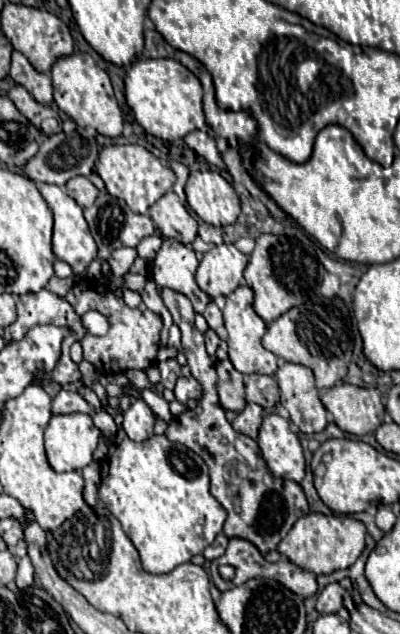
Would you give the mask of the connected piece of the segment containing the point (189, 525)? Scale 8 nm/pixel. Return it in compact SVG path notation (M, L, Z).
M152 436L144 442L134 442L130 438L114 442L106 458L106 470L102 472L100 498L104 506L118 518L122 530L136 546L142 568L152 574L172 572L176 566L190 562L192 556L200 554L208 544L214 542L226 520L224 508L210 494L206 462L190 448L170 442L166 436Z

